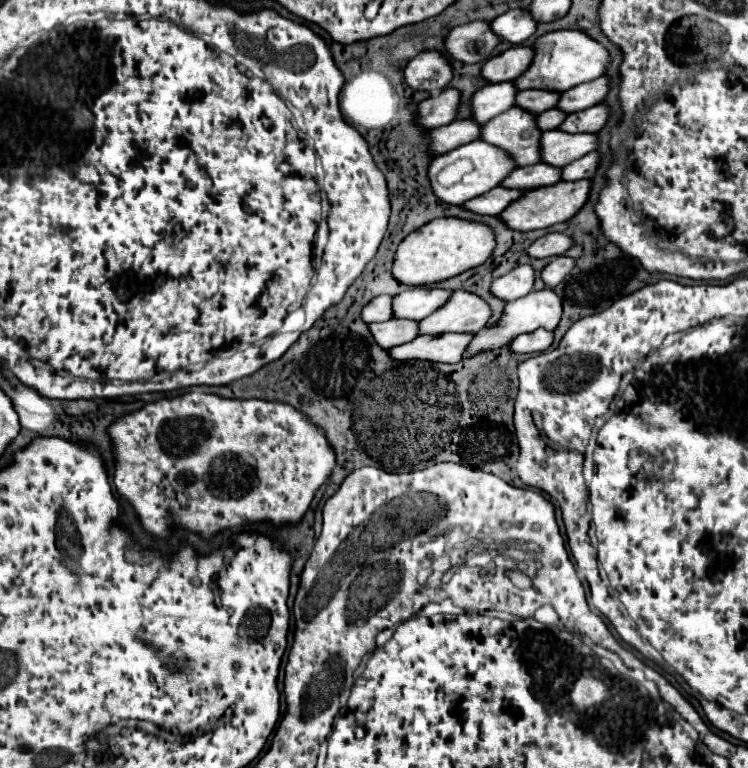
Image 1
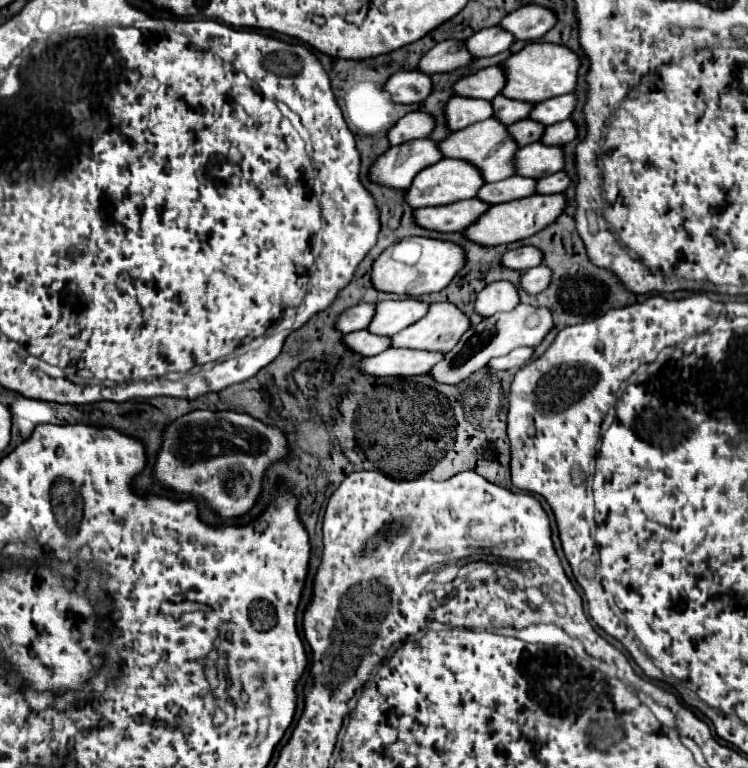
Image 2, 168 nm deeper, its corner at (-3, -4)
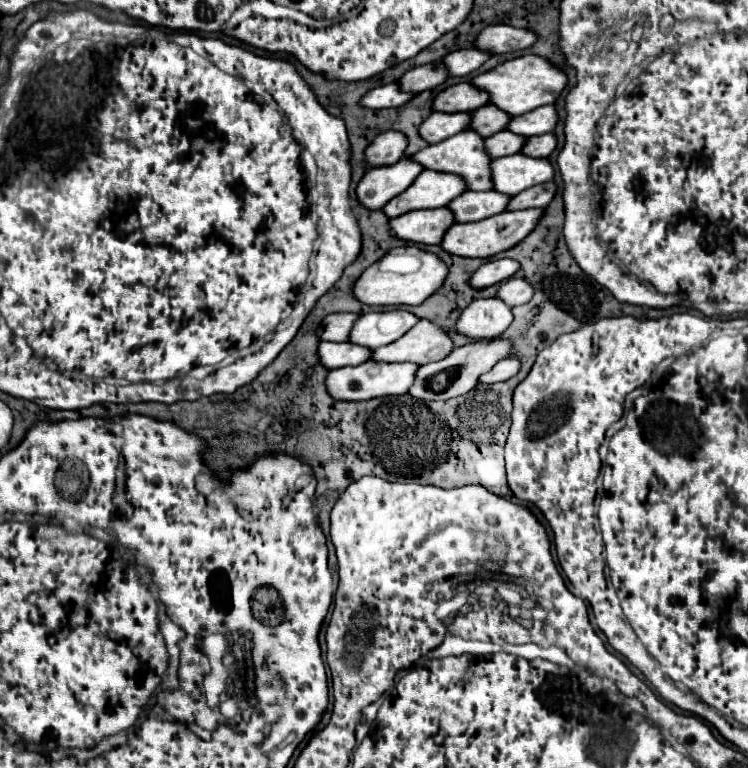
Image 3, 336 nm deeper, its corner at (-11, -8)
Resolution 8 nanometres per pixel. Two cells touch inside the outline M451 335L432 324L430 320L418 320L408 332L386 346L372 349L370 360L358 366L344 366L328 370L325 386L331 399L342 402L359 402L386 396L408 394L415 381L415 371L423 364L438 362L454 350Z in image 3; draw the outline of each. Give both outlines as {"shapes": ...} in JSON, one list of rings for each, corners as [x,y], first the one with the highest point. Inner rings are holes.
{"shapes":[[[[418,320],[408,332],[386,346],[372,349],[370,359],[375,362],[413,363],[417,366],[438,362],[454,350],[451,335],[432,324]]],[[[367,360],[358,366],[344,366],[328,370],[325,386],[331,399],[342,402],[359,402],[386,396],[408,394],[415,381],[415,371],[419,368],[413,363],[386,363]]]]}

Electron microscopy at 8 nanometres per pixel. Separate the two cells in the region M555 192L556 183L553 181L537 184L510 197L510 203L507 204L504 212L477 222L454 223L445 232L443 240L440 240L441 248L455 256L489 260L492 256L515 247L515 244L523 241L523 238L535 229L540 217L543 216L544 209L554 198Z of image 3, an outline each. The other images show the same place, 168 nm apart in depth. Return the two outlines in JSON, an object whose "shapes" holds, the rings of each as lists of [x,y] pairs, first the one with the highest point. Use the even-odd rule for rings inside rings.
{"shapes":[[[[553,181],[537,184],[532,188],[523,190],[516,196],[510,197],[510,203],[505,207],[505,211],[524,210],[529,208],[545,209],[556,192],[556,183]]],[[[529,208],[516,211],[504,211],[490,218],[484,218],[477,222],[454,223],[449,227],[440,240],[440,245],[445,252],[455,254],[455,256],[465,256],[465,258],[479,258],[489,260],[492,256],[504,252],[515,244],[523,241],[532,229],[539,223],[543,216],[544,209]]]]}

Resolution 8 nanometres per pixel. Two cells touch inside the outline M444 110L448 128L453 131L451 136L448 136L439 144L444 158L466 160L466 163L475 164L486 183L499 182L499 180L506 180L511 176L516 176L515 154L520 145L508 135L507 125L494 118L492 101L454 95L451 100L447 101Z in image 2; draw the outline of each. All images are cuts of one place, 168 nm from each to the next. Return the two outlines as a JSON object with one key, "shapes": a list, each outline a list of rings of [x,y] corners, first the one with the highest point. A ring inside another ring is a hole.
{"shapes":[[[[454,95],[447,101],[445,114],[451,131],[461,130],[482,120],[494,117],[492,101]]],[[[494,117],[453,131],[451,136],[440,142],[439,147],[444,158],[466,160],[466,163],[475,164],[486,183],[499,182],[516,176],[515,154],[520,145],[508,135],[507,125]]]]}

